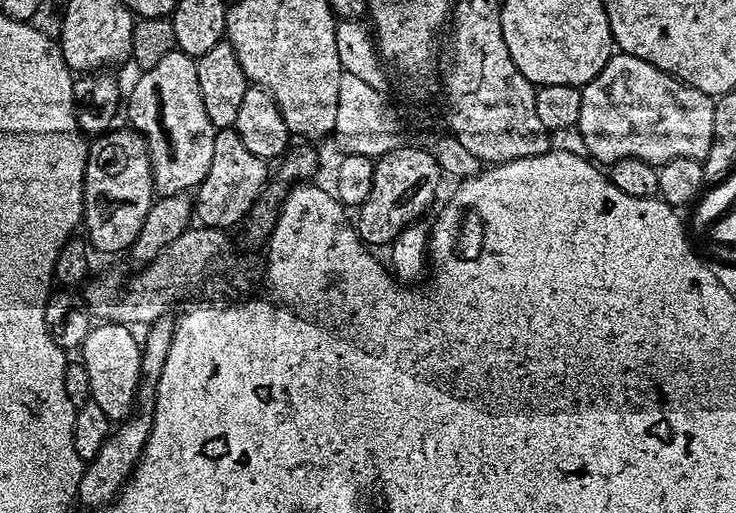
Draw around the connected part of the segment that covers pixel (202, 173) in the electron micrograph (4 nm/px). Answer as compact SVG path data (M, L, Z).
M174 51L166 54L162 62L153 68L145 68L139 73L132 93L126 96L127 123L140 133L146 142L150 162L152 163L152 187L157 197L174 196L199 188L210 170L210 161L214 159L214 138L217 129L206 115L206 106L202 106L202 90L198 90L198 70L196 60L185 52Z

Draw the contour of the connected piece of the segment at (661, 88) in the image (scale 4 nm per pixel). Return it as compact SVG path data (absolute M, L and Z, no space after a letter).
M617 51L606 62L606 66L602 66L598 78L585 84L580 93L582 114L578 114L576 127L586 142L588 156L601 165L610 166L622 158L638 158L642 162L657 166L674 158L694 158L702 162L706 154L710 154L716 100L702 90L691 88L689 84L683 84L676 77L658 70L658 66L642 62L642 58L634 58L630 54Z

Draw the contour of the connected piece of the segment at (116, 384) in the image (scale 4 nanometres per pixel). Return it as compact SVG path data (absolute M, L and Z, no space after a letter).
M103 321L93 325L80 347L80 360L86 366L90 381L90 398L101 407L109 421L119 422L131 415L140 384L141 343L129 325Z

